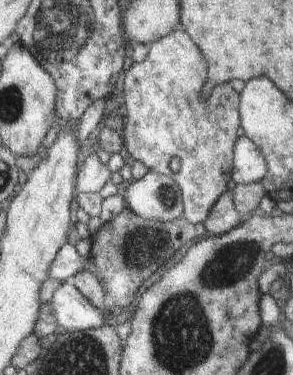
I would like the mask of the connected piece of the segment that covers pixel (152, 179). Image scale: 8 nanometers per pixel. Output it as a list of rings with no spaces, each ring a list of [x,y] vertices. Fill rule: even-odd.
[[[149,170],[138,181],[126,185],[123,193],[127,206],[143,219],[157,219],[157,221],[175,221],[184,217],[182,191],[172,177],[161,174],[159,171]]]

